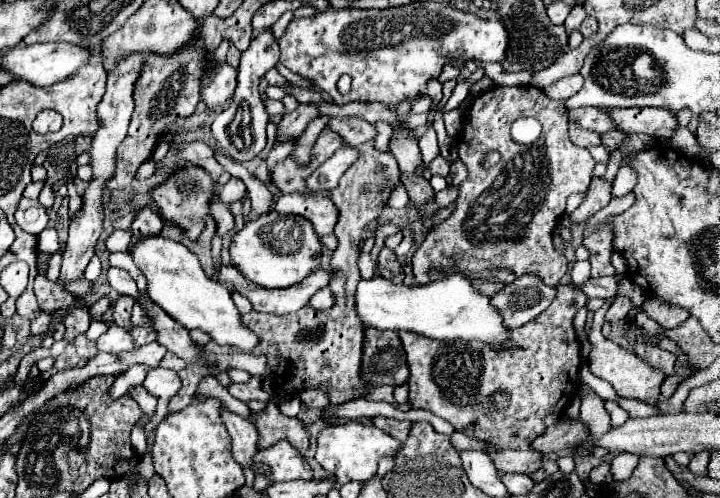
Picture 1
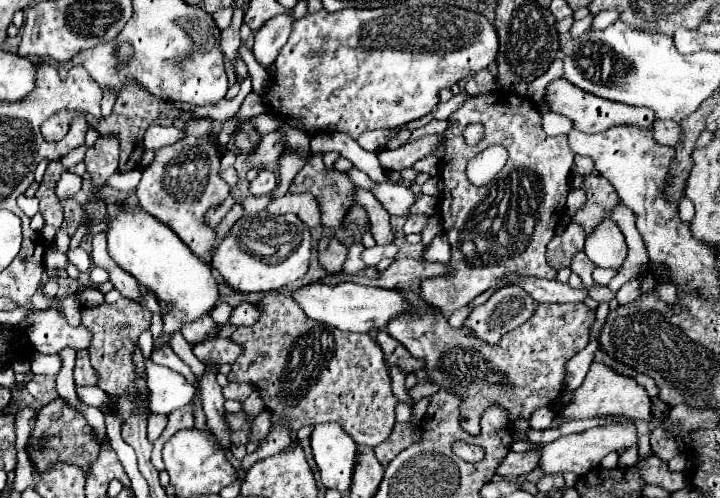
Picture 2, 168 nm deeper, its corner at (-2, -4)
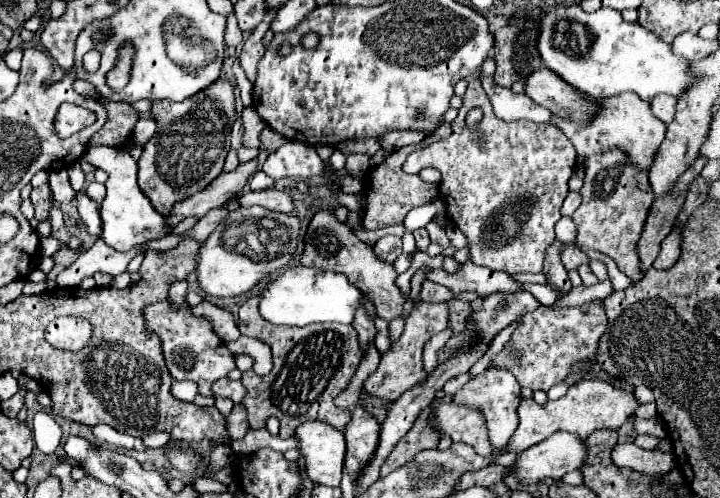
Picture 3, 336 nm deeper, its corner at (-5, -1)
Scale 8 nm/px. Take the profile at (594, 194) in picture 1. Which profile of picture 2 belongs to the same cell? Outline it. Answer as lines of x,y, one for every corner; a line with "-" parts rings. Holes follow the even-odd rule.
571,221
567,225
567,229
563,231
563,235
555,235
551,241
549,241
549,247
547,247
547,259
549,259
549,265
551,267
557,267
557,269
563,269
571,263
573,255
583,251
583,245
585,245
585,229

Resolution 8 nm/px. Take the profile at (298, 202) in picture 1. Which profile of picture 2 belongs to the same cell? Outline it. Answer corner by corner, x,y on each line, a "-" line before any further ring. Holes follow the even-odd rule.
287,193
269,203
267,211
271,215
295,213
307,227
321,227
321,209
313,195
307,193

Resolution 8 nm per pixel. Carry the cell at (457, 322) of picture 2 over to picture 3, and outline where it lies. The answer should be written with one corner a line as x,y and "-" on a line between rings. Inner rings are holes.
444,330
440,334
436,334
426,346
424,346
424,368
428,368
430,372
438,366
438,350
448,342
448,338
452,336
452,330

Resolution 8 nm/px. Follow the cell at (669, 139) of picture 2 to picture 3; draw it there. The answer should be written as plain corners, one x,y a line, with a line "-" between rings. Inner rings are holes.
660,94
660,96
656,96
656,98
650,100
650,108
652,108
654,116
660,118
664,124
672,122
674,106
676,106
676,98
672,98
670,94

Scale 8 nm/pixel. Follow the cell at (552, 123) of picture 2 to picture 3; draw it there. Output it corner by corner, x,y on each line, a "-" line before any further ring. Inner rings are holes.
480,76
482,88
492,104
494,114
500,120
538,120
538,122
550,122
552,112
534,100
528,100
524,94
514,94
510,88
502,88
494,82
492,76

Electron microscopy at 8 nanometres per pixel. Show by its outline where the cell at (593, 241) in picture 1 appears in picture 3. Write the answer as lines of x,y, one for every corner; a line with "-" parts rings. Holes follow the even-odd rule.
566,246
560,252
560,258
562,258
562,264
566,270
576,270
582,262
588,262
588,256
582,250
578,250
576,246

